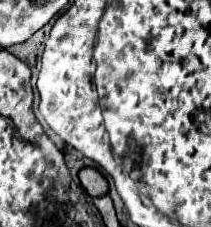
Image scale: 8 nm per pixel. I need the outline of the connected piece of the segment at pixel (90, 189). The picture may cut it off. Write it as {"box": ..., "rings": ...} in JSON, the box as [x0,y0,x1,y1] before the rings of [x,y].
{"box":[79,168,107,196],"rings":[[[81,168],[79,170],[79,180],[83,184],[83,188],[87,190],[89,196],[103,196],[107,194],[107,180],[101,176],[99,170],[95,168]]]}

